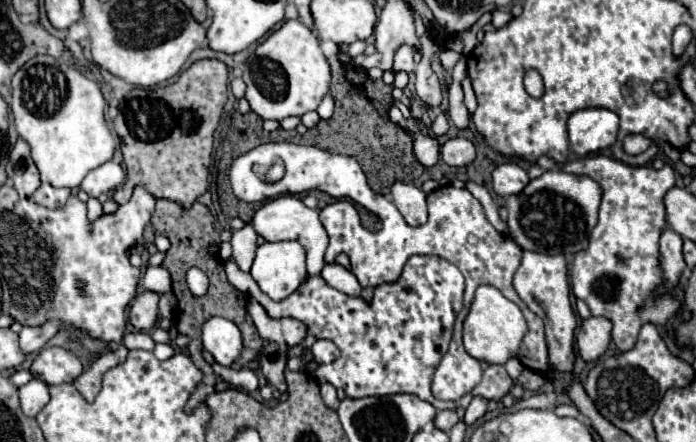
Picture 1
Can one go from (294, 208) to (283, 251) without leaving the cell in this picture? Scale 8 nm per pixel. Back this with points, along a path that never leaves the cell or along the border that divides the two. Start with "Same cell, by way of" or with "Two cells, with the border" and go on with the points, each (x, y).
Two cells, with the border (266, 241), (280, 242), (287, 240), (296, 240), (297, 242), (300, 242), (301, 246), (303, 246), (306, 252), (306, 269), (308, 272), (308, 276)

